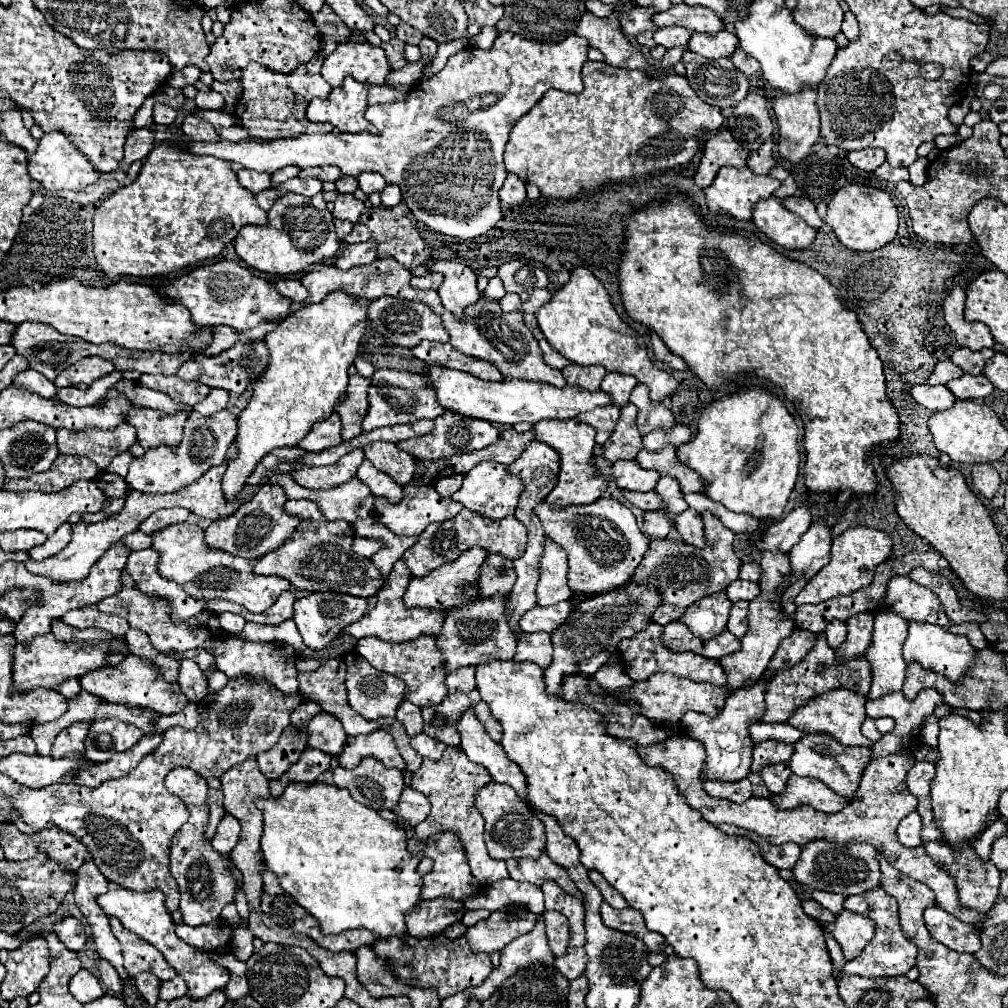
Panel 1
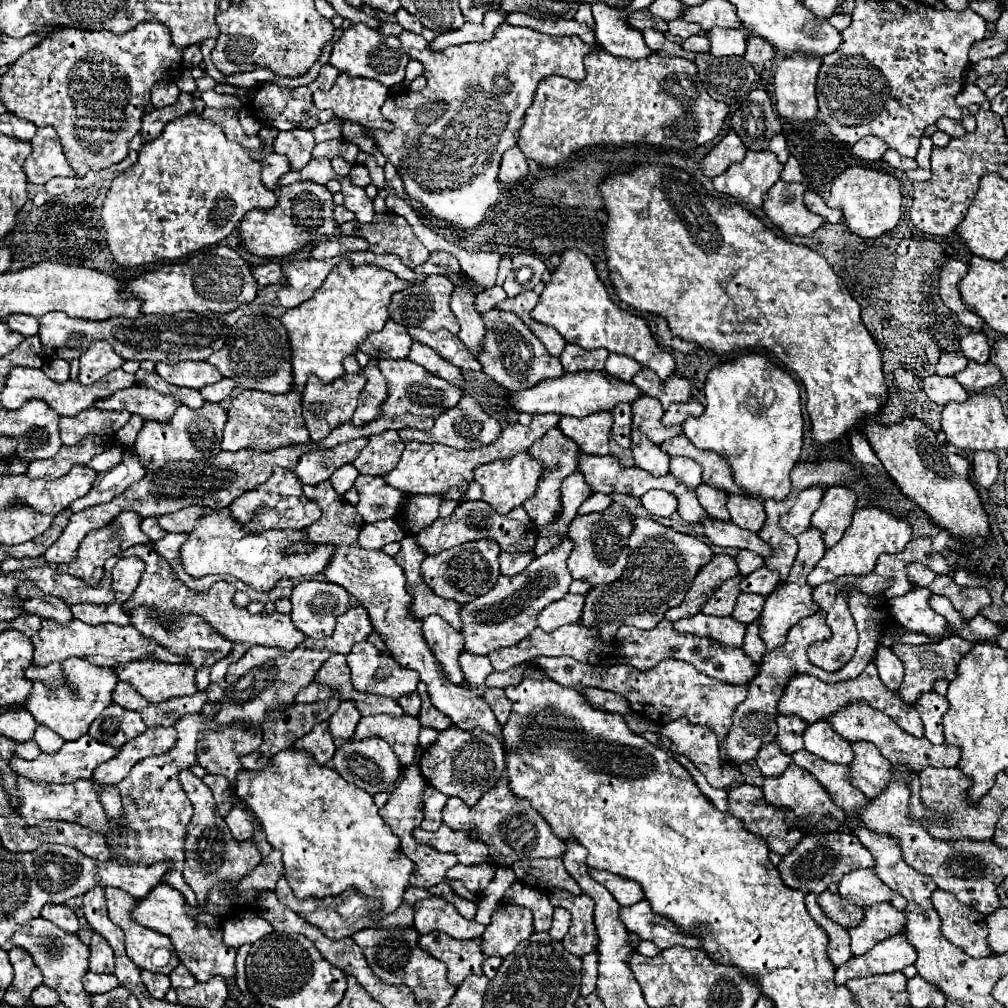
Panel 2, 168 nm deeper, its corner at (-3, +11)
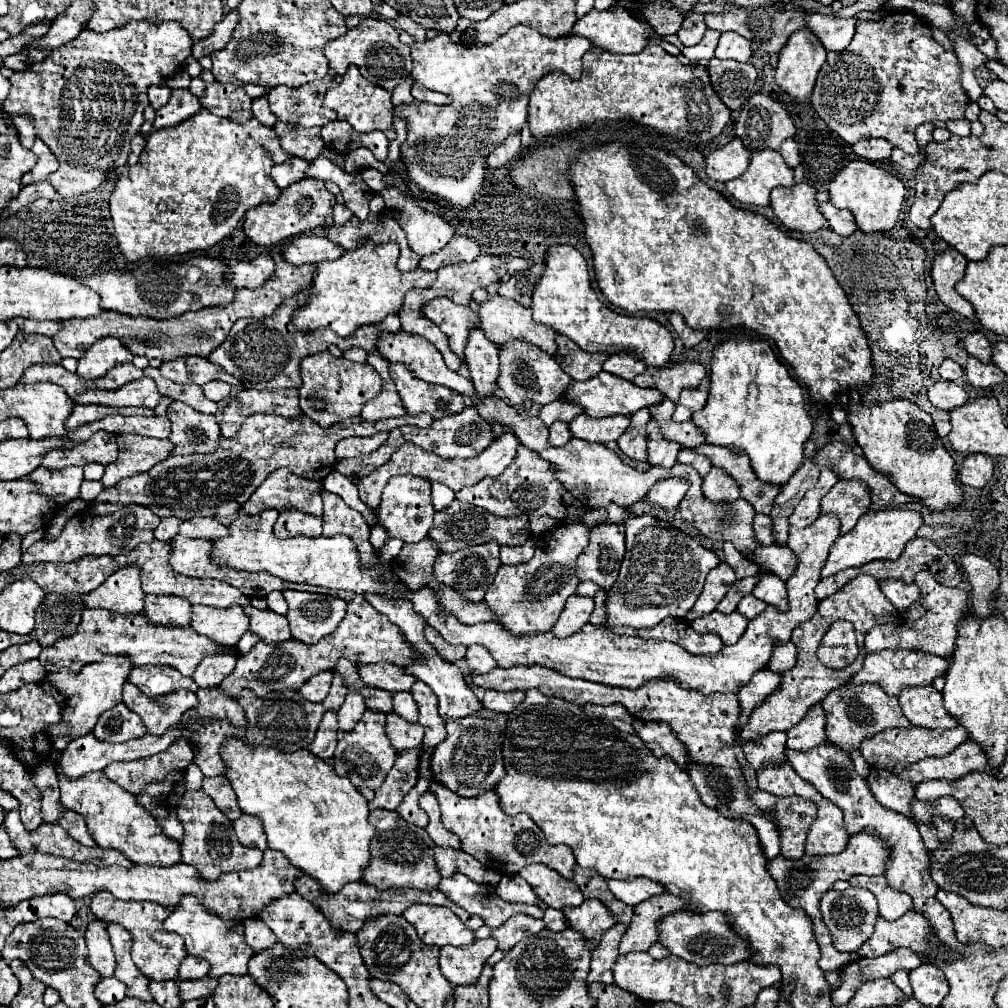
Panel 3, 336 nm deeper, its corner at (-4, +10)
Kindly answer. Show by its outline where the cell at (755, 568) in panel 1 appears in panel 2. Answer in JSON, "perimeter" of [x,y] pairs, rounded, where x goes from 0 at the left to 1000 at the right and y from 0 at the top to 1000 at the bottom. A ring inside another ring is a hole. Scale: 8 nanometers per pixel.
{"perimeter":[[[734,547],[730,551],[730,559],[732,559],[732,564],[734,564],[734,570],[744,570],[748,568],[750,564],[754,564],[758,561],[758,555],[746,547]]]}

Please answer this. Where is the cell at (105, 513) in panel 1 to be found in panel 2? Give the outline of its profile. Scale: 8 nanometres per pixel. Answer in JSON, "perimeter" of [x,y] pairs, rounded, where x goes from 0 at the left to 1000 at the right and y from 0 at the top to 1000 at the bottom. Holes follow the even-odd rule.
{"perimeter":[[[125,443],[121,457],[113,465],[109,465],[105,469],[99,469],[97,475],[95,475],[95,481],[89,485],[89,489],[73,497],[69,504],[74,509],[93,503],[93,501],[107,499],[113,493],[121,491],[125,483],[129,483],[131,479],[139,477],[143,471],[145,471],[143,463],[139,461],[133,445]]]}

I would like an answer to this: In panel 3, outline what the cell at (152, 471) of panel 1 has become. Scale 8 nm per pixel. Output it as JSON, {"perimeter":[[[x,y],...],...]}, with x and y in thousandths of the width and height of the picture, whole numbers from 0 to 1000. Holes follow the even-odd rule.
{"perimeter":[[[172,399],[166,405],[166,413],[170,417],[168,437],[174,440],[174,450],[207,450],[211,444],[215,446],[219,429],[213,413],[195,409],[182,399]]]}

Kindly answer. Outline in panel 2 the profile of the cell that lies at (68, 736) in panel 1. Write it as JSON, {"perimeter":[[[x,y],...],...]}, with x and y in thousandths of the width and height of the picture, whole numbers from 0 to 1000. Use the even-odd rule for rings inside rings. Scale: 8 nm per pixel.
{"perimeter":[[[67,654],[62,658],[62,662],[63,662],[65,680],[62,680],[60,684],[48,684],[42,678],[34,678],[34,686],[32,686],[32,691],[28,693],[26,703],[34,709],[34,713],[38,717],[48,719],[60,731],[69,735],[69,733],[81,731],[87,725],[89,717],[111,697],[109,689],[111,689],[111,684],[115,682],[117,674],[109,662],[97,662],[83,654]],[[67,678],[73,680],[77,684],[77,688],[69,688]]]}

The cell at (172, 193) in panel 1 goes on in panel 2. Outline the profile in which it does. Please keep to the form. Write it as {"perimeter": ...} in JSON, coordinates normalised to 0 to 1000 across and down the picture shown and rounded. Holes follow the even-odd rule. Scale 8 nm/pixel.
{"perimeter":[[[188,112],[169,120],[157,138],[139,148],[137,160],[111,180],[101,203],[101,223],[113,259],[121,265],[133,265],[161,257],[179,257],[214,243],[232,229],[242,211],[250,207],[270,207],[272,203],[274,193],[260,184],[258,162],[248,158],[248,150],[226,140],[214,122]]]}

